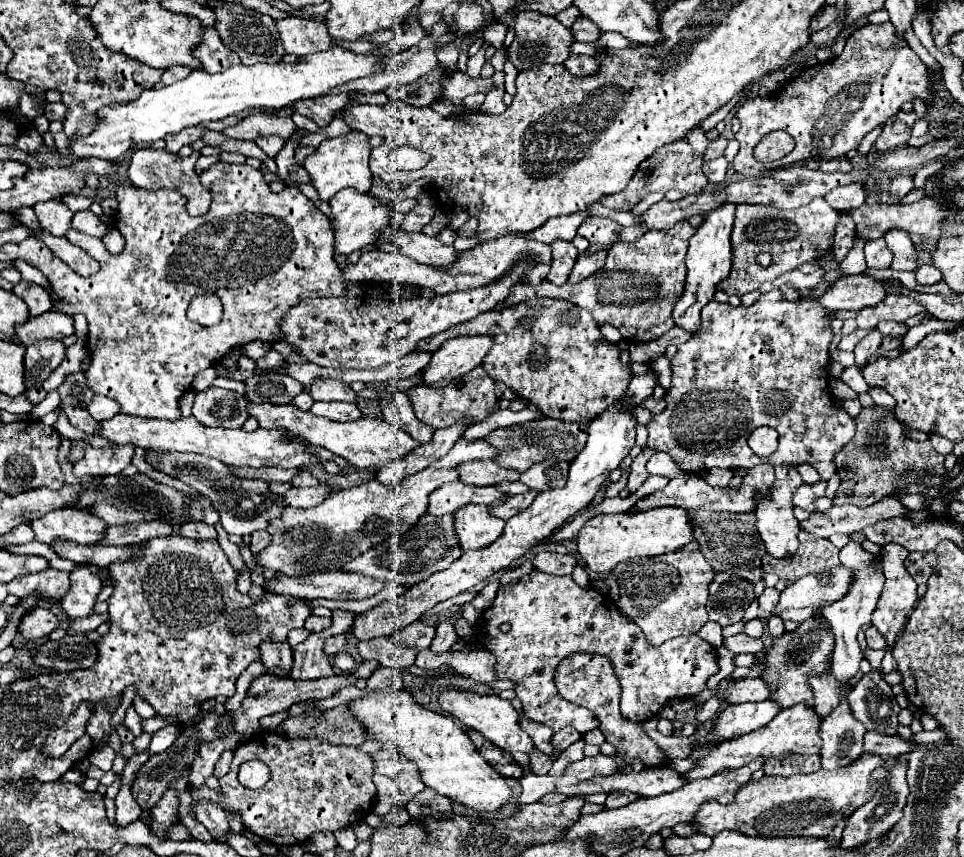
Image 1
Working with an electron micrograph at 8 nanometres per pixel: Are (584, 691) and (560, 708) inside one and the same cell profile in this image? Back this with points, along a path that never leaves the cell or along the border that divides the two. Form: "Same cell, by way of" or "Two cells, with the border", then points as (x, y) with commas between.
Two cells, with the border (598, 728), (600, 722), (593, 711), (565, 700), (557, 690), (554, 681), (555, 670), (567, 656), (572, 654)

